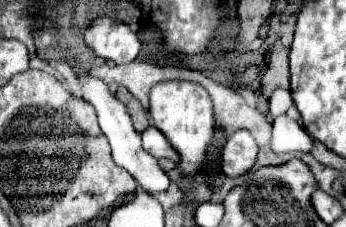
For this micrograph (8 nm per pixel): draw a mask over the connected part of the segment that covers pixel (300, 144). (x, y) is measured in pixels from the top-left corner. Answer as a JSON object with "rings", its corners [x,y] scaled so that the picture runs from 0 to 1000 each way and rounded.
{"rings":[[[806,507],[789,524],[783,648],[801,674],[899,674],[905,612],[858,533],[835,524],[829,507]]]}

